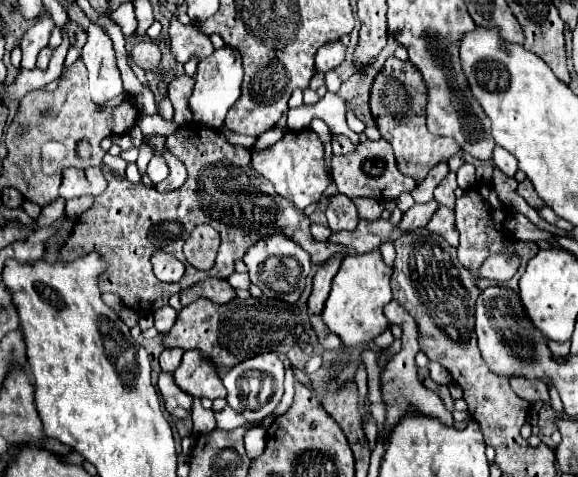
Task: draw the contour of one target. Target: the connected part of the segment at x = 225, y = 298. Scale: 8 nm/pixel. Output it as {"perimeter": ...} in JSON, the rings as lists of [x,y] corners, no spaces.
{"perimeter":[[[206,279],[202,283],[196,283],[192,285],[190,289],[182,291],[180,293],[180,301],[182,305],[190,305],[192,303],[192,297],[198,299],[198,297],[208,297],[212,299],[214,303],[228,303],[232,301],[236,295],[232,291],[232,287],[228,285],[228,281],[222,281],[222,279]]]}

